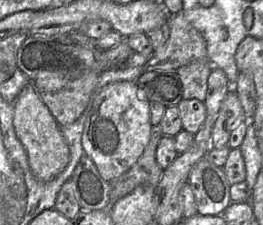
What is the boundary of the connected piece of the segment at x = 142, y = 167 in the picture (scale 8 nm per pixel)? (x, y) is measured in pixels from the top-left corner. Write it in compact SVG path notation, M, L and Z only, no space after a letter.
M160 125L152 126L149 142L136 163L109 182L110 206L140 185L158 185L164 171L156 160L157 146L162 136Z

